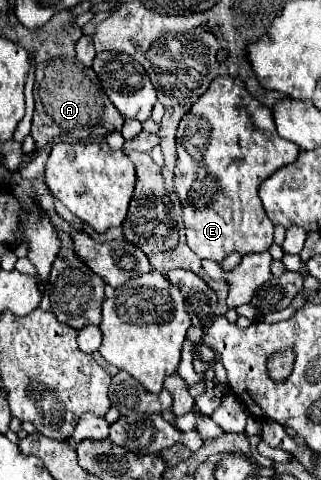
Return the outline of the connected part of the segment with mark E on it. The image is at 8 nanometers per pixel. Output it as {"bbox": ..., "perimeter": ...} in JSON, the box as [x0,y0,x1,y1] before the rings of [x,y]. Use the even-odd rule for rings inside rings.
{"bbox":[173,77,299,263],"perimeter":[[[217,77],[209,89],[191,105],[183,115],[177,129],[177,167],[173,189],[179,197],[187,245],[201,259],[221,263],[227,255],[239,253],[261,253],[267,251],[273,243],[273,223],[267,219],[261,199],[257,195],[259,185],[271,177],[283,165],[289,165],[297,159],[299,147],[291,141],[285,141],[273,131],[271,109],[261,105],[247,89],[241,79]]]}

